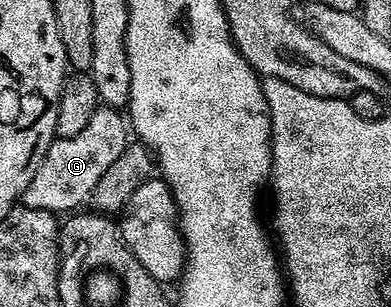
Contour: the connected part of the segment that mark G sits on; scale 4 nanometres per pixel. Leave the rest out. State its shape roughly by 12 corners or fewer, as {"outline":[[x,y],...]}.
{"outline":[[99,106],[55,139],[21,207],[70,214],[128,143],[127,117]]}

